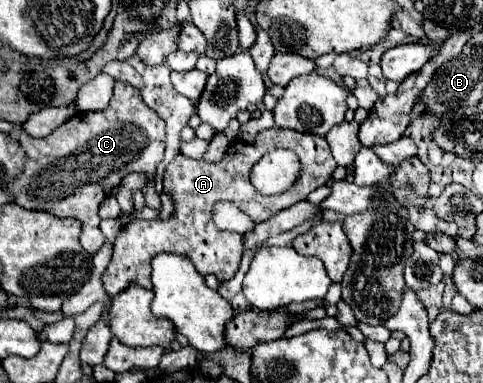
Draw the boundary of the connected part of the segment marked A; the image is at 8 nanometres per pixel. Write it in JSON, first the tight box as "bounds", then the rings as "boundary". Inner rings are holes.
{"bounds":[102,128,336,296],"boundary":[[[270,128],[256,136],[252,144],[246,142],[232,142],[228,152],[218,162],[206,162],[206,160],[192,160],[182,154],[178,154],[164,172],[164,192],[174,202],[174,214],[168,220],[132,220],[126,224],[120,234],[114,240],[114,254],[112,260],[102,274],[104,290],[110,296],[116,296],[122,292],[128,284],[136,282],[144,288],[150,288],[150,258],[160,252],[176,252],[192,258],[196,270],[206,276],[214,274],[220,282],[230,280],[240,264],[242,258],[242,236],[234,232],[224,232],[216,228],[212,220],[212,208],[220,200],[234,202],[242,212],[246,212],[256,224],[272,218],[280,210],[304,200],[312,190],[326,184],[336,168],[336,160],[332,158],[328,144],[324,138],[316,134],[302,134],[296,130],[284,130],[284,128]],[[288,148],[294,150],[302,162],[300,170],[300,182],[296,184],[296,190],[288,190],[288,194],[280,194],[276,198],[264,198],[256,192],[256,188],[250,184],[250,170],[252,166],[268,152]]]}

